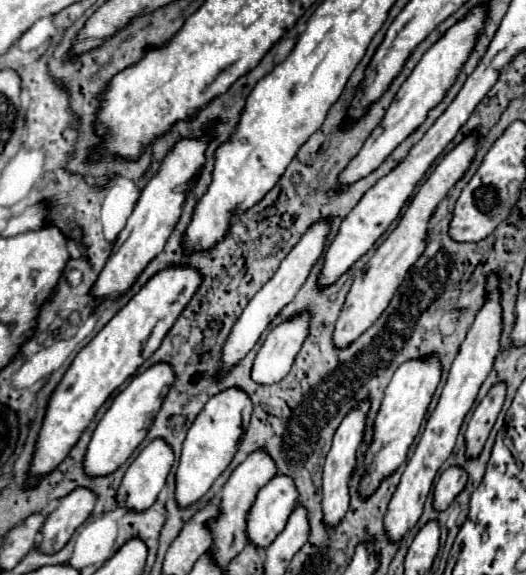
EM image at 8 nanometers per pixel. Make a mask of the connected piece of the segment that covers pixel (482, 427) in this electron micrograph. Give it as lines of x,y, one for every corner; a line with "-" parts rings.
497,382
487,396
479,402
477,410
471,416
471,422
467,426
465,432
465,440
467,440
467,454
469,456
479,456
479,452
483,450
483,444
503,408
505,402
505,394
507,394
507,384
505,382

